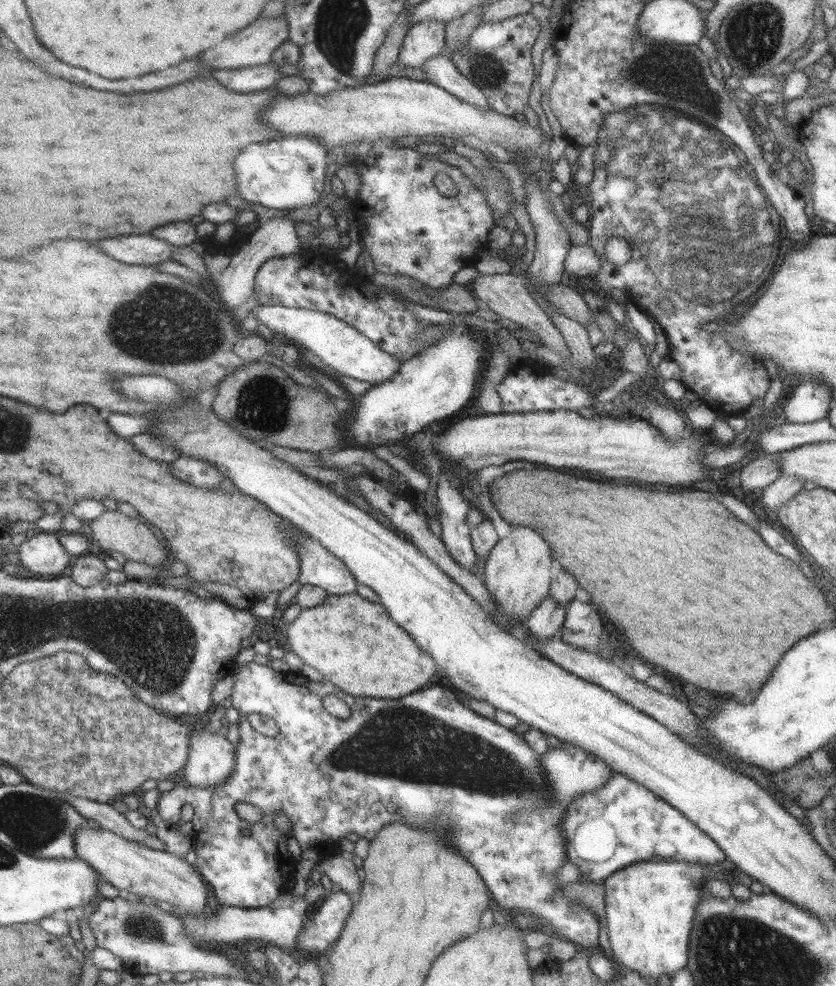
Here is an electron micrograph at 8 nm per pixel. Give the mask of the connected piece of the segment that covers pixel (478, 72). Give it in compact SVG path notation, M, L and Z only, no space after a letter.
M530 13L478 24L468 36L466 44L456 50L450 59L459 73L478 86L485 95L492 110L503 116L526 111L527 95L534 75L531 64L531 46L539 36L542 23Z

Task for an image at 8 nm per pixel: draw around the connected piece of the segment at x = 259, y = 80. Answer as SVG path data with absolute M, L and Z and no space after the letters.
M273 61L259 66L239 67L235 69L211 70L209 74L231 92L259 92L273 87L274 82L282 77Z

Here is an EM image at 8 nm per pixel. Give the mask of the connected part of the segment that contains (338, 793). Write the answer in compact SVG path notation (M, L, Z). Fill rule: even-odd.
M250 661L247 665L237 667L232 674L233 686L231 687L230 702L232 707L238 711L238 743L234 747L235 760L232 770L228 777L218 785L214 787L196 787L189 784L185 784L183 781L175 778L175 784L173 788L167 791L159 792L156 802L156 809L159 816L167 825L174 825L179 820L179 811L183 804L190 804L194 810L192 816L192 832L191 843L192 850L195 851L195 864L193 868L197 870L197 873L201 875L201 879L211 886L210 890L213 890L215 898L219 905L235 906L241 909L247 908L262 908L273 904L284 893L283 880L285 878L275 878L279 874L279 867L290 867L293 862L291 860L290 853L287 851L287 841L290 838L297 840L301 851L313 850L315 853L319 852L321 855L325 855L325 852L329 852L333 845L337 845L341 838L345 838L345 835L349 833L355 833L357 837L365 840L371 840L388 822L392 820L401 820L409 826L415 828L426 828L426 826L432 826L438 822L438 818L446 818L448 823L446 824L447 843L451 847L455 847L455 851L459 853L459 857L465 858L467 863L471 863L471 866L475 868L475 871L479 873L479 877L483 880L483 885L487 887L492 903L497 910L505 911L507 914L514 912L523 912L523 914L531 914L535 918L543 919L547 924L551 925L555 935L560 938L567 939L568 941L580 944L586 949L593 949L598 946L597 932L599 932L599 926L597 925L596 917L588 910L568 902L561 893L555 888L560 888L561 883L555 882L552 876L562 866L564 862L567 862L567 855L565 855L565 839L561 835L558 824L564 815L565 803L554 802L552 796L550 796L550 788L548 788L548 782L544 780L544 772L539 766L540 755L533 752L527 743L518 736L517 733L513 733L511 729L500 726L495 723L495 720L489 720L483 718L479 714L475 714L468 706L459 703L452 692L449 689L441 688L441 686L433 686L427 689L417 690L417 692L411 692L403 698L371 698L351 696L344 693L340 688L335 685L327 684L327 681L322 683L313 683L305 678L299 676L299 684L295 684L291 678L289 682L289 676L287 673L277 672L269 666L257 664L254 661ZM325 694L333 694L340 700L343 700L350 710L350 714L346 719L340 719L327 713L321 705L321 698ZM251 713L257 713L261 716L269 716L273 718L278 727L278 732L274 737L267 737L261 735L251 728L247 721L247 715ZM237 802L247 802L253 806L257 806L261 810L262 817L254 824L247 823L237 817L233 806ZM274 812L282 812L289 821L290 830L287 834L283 834L281 829L276 827L274 823ZM243 830L249 830L249 834L245 836Z

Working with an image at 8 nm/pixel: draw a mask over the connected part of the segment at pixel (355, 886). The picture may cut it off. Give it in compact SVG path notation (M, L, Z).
M336 854L325 858L319 864L319 869L327 875L327 878L334 886L334 890L338 889L351 897L357 890L360 890L362 884L351 861L352 856L353 854Z

